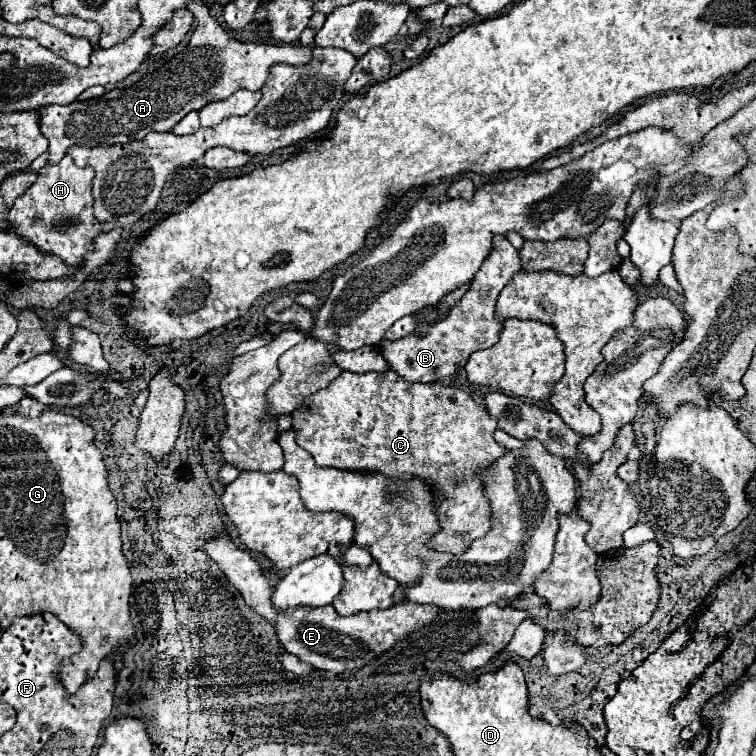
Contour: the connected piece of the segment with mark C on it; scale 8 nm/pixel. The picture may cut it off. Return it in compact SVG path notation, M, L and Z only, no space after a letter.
M343 371L339 377L335 377L331 381L331 385L327 385L327 389L321 389L319 393L313 393L311 397L307 397L307 401L303 401L303 407L299 407L293 413L293 429L299 435L299 445L303 449L307 449L319 467L335 467L335 469L353 469L353 471L383 471L389 477L401 477L401 479L409 479L409 477L423 477L427 481L431 481L431 485L435 485L439 489L439 495L443 497L441 507L439 507L439 521L443 525L443 531L439 535L435 535L431 539L431 549L437 551L449 551L449 553L463 553L469 543L477 537L483 537L491 523L489 523L489 515L491 509L487 507L487 499L483 495L483 487L479 485L479 477L477 477L477 469L483 469L487 465L491 465L491 461L499 459L501 455L507 453L507 449L503 449L501 445L495 443L493 439L493 431L497 429L497 421L487 413L487 409L477 403L469 393L465 393L461 387L451 387L451 385L441 385L441 383L407 383L403 381L403 377L399 377L395 371L385 371L385 373L353 373L353 371Z

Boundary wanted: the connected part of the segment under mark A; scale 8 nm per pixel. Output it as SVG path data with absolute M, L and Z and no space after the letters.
M193 1L189 11L197 19L187 49L173 57L155 73L143 77L127 89L111 89L97 99L73 101L69 105L41 107L41 133L49 139L49 161L59 163L73 145L119 145L143 139L147 133L171 131L189 111L199 111L211 101L231 97L239 89L259 91L271 75L275 63L303 67L311 61L313 45L269 45L269 43L241 43L215 23L209 9Z

